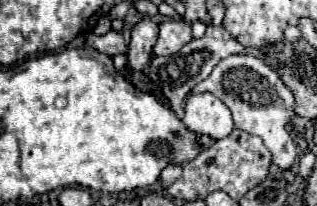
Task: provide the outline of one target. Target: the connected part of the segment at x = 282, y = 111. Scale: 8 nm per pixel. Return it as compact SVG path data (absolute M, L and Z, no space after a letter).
M230 55L222 59L208 79L196 83L192 87L192 93L204 93L210 91L216 95L222 103L226 103L234 115L234 127L240 131L246 131L250 135L256 135L264 141L264 145L272 151L274 163L286 171L296 161L296 143L292 139L292 133L288 129L290 119L294 117L292 93L284 87L282 79L258 57L252 55Z

